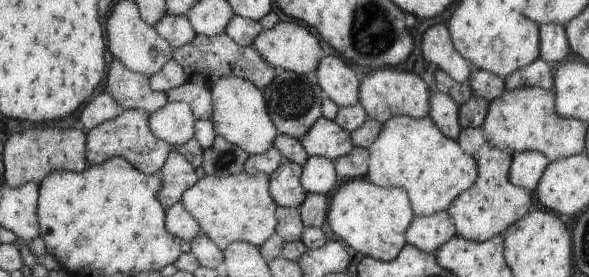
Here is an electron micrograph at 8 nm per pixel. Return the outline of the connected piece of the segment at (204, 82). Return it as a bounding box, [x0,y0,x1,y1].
[171,32,278,90]

